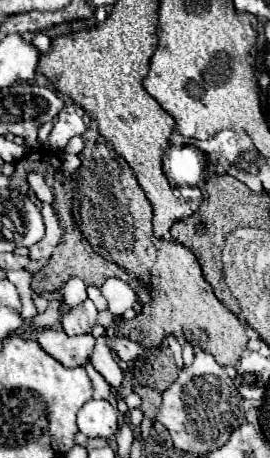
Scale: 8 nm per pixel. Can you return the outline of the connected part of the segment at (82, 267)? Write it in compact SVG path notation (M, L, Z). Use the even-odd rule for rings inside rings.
M62 187L60 191L54 191L54 193L56 193L56 195L54 195L52 207L54 207L58 219L60 219L62 229L64 229L64 239L62 239L62 243L54 249L50 261L48 261L40 271L34 273L32 289L34 289L34 293L54 293L54 291L58 291L58 289L64 285L64 281L66 281L68 277L80 277L86 285L96 285L96 287L100 287L100 285L106 281L106 277L108 277L108 267L106 267L106 263L110 263L110 261L106 261L104 257L100 257L100 255L90 247L90 243L82 237L82 233L80 233L76 221L72 219L72 205L70 205L70 197L64 193L64 187Z

